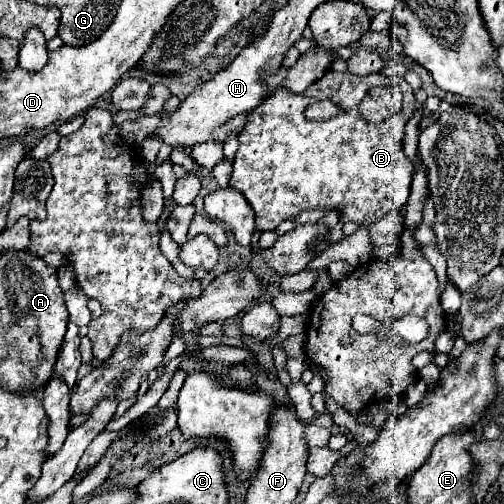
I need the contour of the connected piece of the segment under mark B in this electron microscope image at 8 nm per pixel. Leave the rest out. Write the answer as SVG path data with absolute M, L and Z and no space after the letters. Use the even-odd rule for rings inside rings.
M329 70L323 78L317 80L305 94L293 94L289 88L277 88L269 94L257 108L253 108L247 116L245 130L239 134L239 150L233 160L233 174L229 180L231 188L237 188L257 216L257 230L275 230L283 220L295 218L307 208L331 208L337 210L345 222L359 222L359 224L373 224L389 212L401 212L411 190L413 180L413 166L411 160L403 152L403 136L405 124L415 110L415 98L411 86L405 82L401 84L403 94L403 108L393 114L389 120L381 124L371 124L359 118L359 104L361 100L377 86L393 84L389 76L377 72L367 76L357 76L351 72L335 72ZM333 98L339 102L345 112L325 120L325 122L309 122L303 116L303 110L309 102Z

